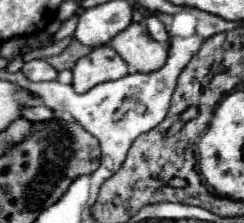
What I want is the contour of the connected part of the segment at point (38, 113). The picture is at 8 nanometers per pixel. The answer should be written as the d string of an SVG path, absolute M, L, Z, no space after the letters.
M37 104L37 106L31 106L31 108L25 108L23 110L23 116L31 122L49 122L49 120L55 120L55 114L51 108L47 108L45 104Z

